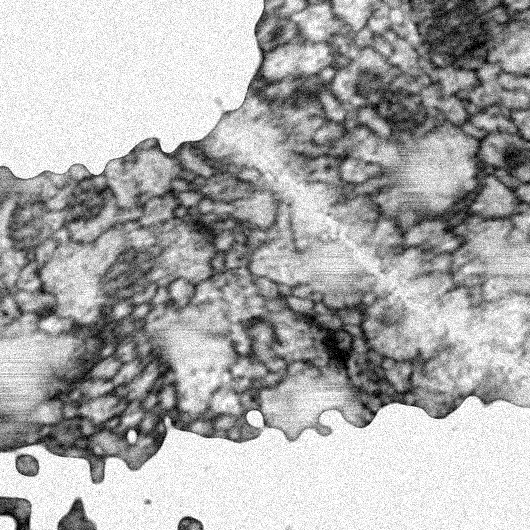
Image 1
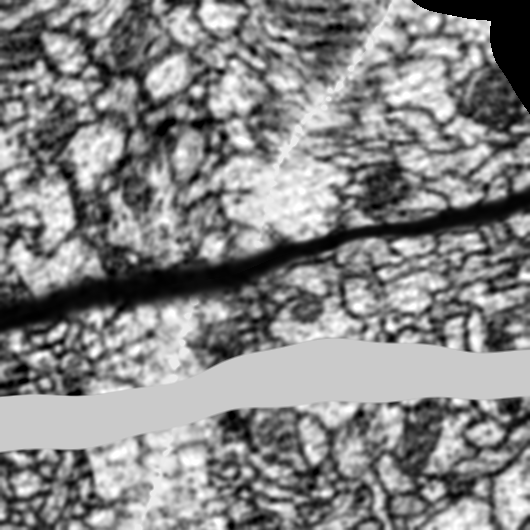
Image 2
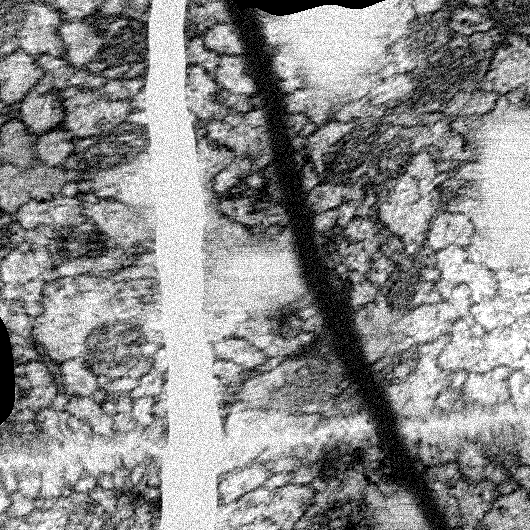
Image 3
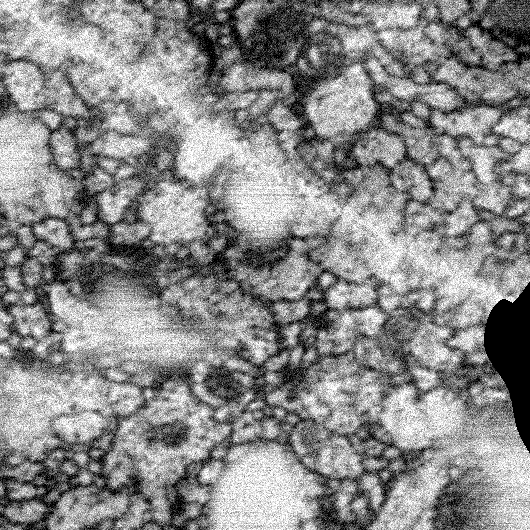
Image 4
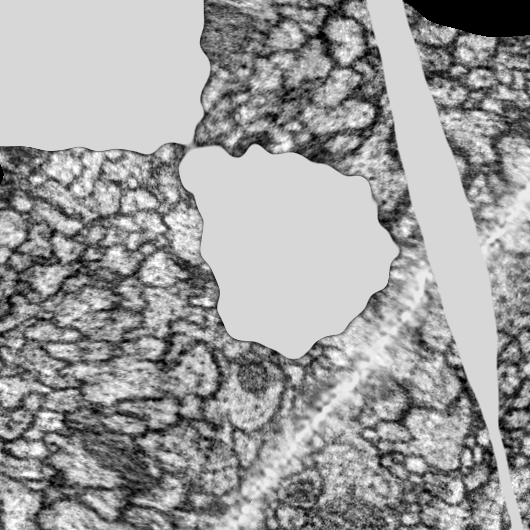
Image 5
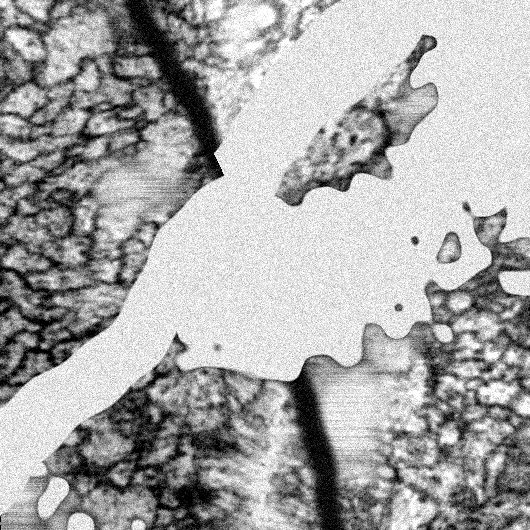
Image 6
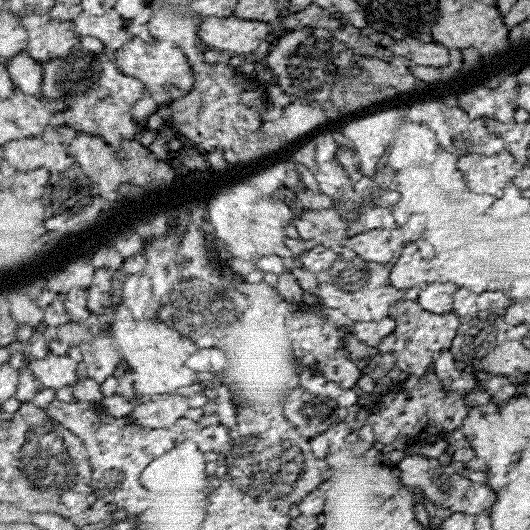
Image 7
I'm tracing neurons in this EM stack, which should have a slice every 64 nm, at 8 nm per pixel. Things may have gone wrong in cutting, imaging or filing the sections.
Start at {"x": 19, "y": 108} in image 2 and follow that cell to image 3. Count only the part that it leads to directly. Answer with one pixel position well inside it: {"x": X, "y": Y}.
{"x": 116, "y": 91}

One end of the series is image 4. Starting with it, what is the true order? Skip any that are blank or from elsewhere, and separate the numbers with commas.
4, 3, 7, 6, 5, 1, 2

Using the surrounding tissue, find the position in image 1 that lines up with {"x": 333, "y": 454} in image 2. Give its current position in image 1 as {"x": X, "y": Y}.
{"x": 414, "y": 390}

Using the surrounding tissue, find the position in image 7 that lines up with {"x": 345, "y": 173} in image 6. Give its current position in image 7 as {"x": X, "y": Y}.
{"x": 205, "y": 151}

